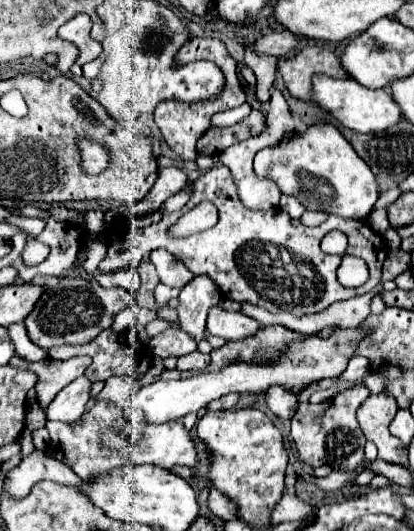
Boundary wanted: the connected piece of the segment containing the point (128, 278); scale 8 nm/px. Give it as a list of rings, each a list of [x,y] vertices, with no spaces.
[[[134,269],[114,271],[114,273],[96,273],[96,281],[102,287],[122,287],[130,293],[136,293],[140,287],[140,277]]]

